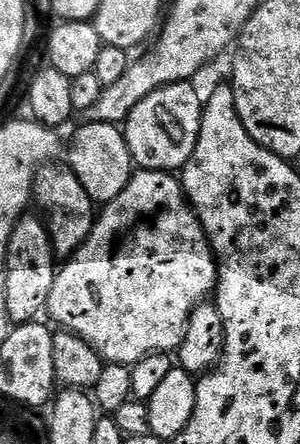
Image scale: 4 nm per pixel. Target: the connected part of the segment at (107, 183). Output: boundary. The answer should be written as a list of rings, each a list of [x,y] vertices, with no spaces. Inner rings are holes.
[[[84,123],[72,139],[72,148],[67,148],[66,163],[82,181],[82,189],[90,193],[93,204],[103,205],[114,201],[126,189],[134,174],[132,154],[124,132],[115,123]]]

